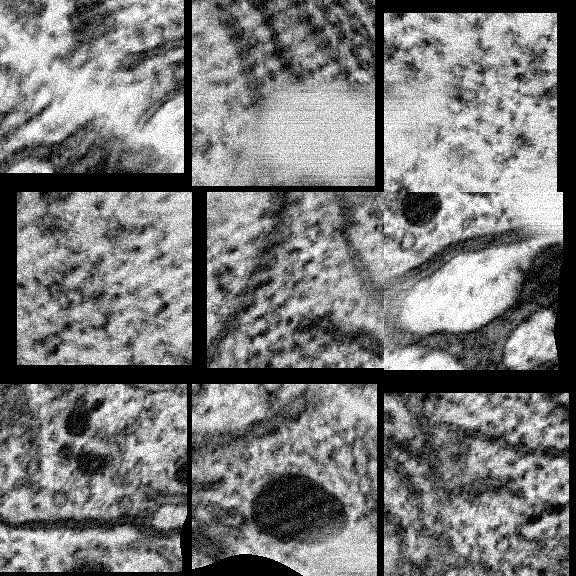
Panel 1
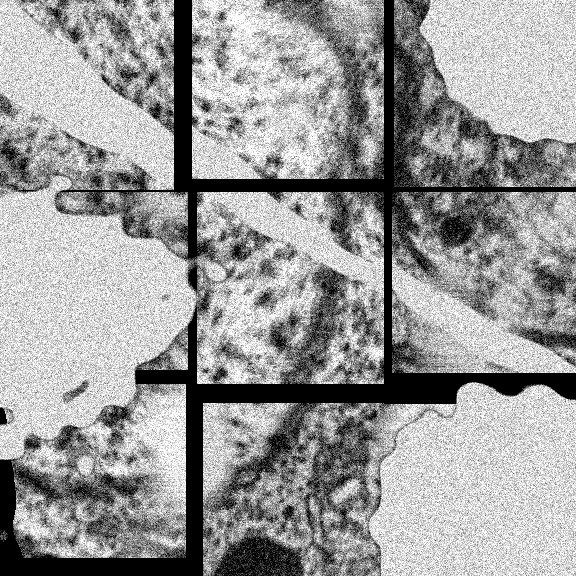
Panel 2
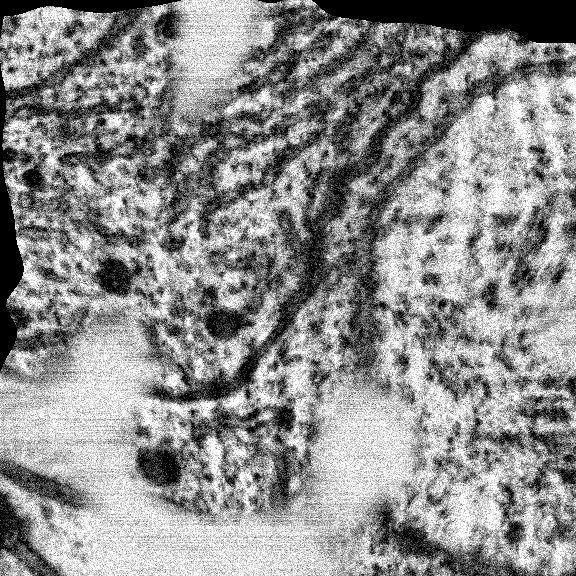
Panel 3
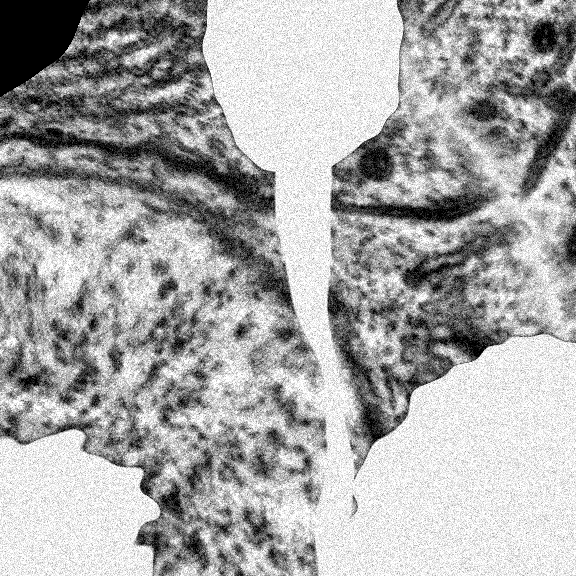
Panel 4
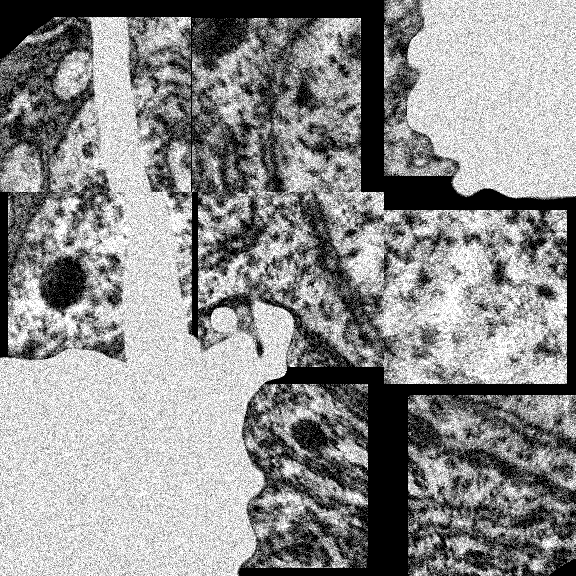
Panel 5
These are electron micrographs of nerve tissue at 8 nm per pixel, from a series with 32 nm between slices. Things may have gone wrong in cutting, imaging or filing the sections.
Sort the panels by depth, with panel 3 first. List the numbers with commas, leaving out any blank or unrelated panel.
3, 4, 2, 1, 5

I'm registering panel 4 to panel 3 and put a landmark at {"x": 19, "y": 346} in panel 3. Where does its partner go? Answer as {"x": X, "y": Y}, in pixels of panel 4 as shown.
{"x": 566, "y": 61}

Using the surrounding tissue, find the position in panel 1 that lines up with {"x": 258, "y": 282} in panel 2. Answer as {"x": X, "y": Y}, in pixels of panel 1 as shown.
{"x": 542, "y": 101}

